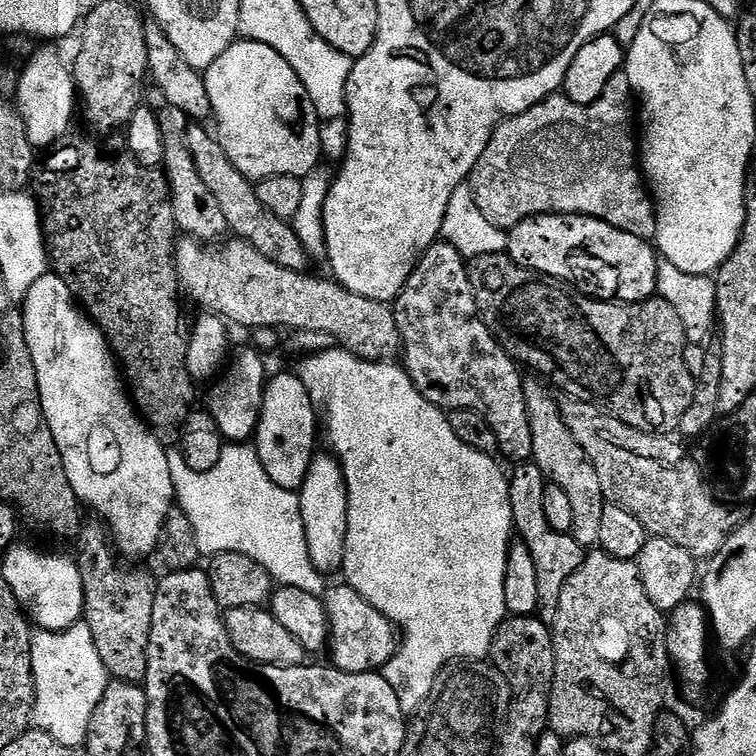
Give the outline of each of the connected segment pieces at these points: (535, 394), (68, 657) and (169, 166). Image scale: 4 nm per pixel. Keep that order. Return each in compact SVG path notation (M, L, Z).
M528 378L524 382L526 410L530 418L530 434L534 434L532 460L542 470L548 484L558 486L558 490L563 490L568 495L574 514L574 526L570 535L585 550L595 549L600 543L602 510L606 506L602 482L598 482L598 470L594 470L586 450L582 450L582 446L574 442L574 434L570 434L560 413L560 400L552 397L553 389L543 379L535 379Z
M81 622L65 632L33 631L32 673L36 683L36 704L32 707L35 727L62 742L62 746L81 747L88 739L94 706L102 702L102 694L110 682L106 666L98 658L90 626Z
M149 91L146 100L154 109L158 122L162 126L162 138L164 139L162 171L168 179L168 193L172 199L174 222L177 229L185 237L201 242L218 239L220 235L225 235L228 232L228 223L218 206L218 201L214 198L214 194L210 194L210 190L207 189L202 174L198 174L198 166L194 166L194 156L190 154L186 137L190 127L188 117L182 114L182 110L178 110L178 106L170 106L170 102L166 102L166 98L160 92Z

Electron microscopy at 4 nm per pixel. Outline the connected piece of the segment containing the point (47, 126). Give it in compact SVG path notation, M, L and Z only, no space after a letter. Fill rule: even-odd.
M44 46L41 52L36 52L28 60L28 65L23 66L18 82L17 96L14 101L20 110L20 117L24 119L26 134L30 138L33 148L43 150L51 146L55 140L60 140L68 132L68 127L72 124L72 111L78 108L78 93L76 91L76 81L73 73L64 65L64 60L55 52L55 47Z

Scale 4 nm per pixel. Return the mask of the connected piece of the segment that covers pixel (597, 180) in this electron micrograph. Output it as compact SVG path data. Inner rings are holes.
M622 70L618 74L614 74L614 78L610 78L610 82L606 82L606 90L602 90L600 97L592 104L575 104L570 102L568 97L563 94L553 94L547 96L542 102L530 106L530 110L526 110L517 116L509 116L494 130L486 150L482 150L482 158L478 158L470 177L472 193L478 202L478 210L482 210L482 214L491 224L505 230L513 228L518 222L522 222L531 216L545 216L551 212L557 212L558 214L576 214L578 216L598 218L618 230L626 230L626 234L638 234L638 238L649 242L655 241L656 210L641 169L638 167L638 140L634 135L634 128L632 132L632 120L634 124L632 104L634 108L632 84L628 80L627 71Z

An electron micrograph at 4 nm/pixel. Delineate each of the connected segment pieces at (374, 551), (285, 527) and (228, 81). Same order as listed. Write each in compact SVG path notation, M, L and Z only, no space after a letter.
M331 346L325 352L316 352L308 356L300 364L298 375L306 386L313 404L322 406L322 436L328 439L331 455L339 461L340 469L344 472L344 485L348 487L348 529L346 530L346 546L344 547L343 579L374 610L378 610L388 621L397 625L402 633L396 654L390 662L384 665L382 675L390 686L394 686L394 694L398 694L398 702L402 702L405 714L419 712L421 706L428 701L438 674L447 664L461 660L484 660L492 651L492 639L498 626L508 616L506 610L506 558L514 540L512 526L512 507L510 506L510 483L506 472L495 463L493 457L482 454L454 434L447 415L441 409L434 407L412 384L403 367L396 362L381 362L379 360L363 360L354 354L344 351L339 346Z
M225 443L218 466L205 472L190 470L178 450L168 452L168 461L176 491L175 503L190 518L190 526L194 526L201 557L211 558L219 552L246 554L246 558L254 558L258 566L265 568L277 585L294 586L294 590L307 592L321 591L322 576L314 570L306 546L300 497L270 482L270 474L266 474L251 443Z
M243 38L237 39L206 69L203 77L206 82L206 94L210 94L210 106L212 107L214 125L216 124L216 128L214 127L215 135L220 141L222 150L226 150L226 158L230 158L230 162L247 180L259 182L271 176L294 176L303 178L309 176L309 174L318 167L322 160L320 155L320 126L322 121L320 117L317 116L314 106L306 94L306 86L302 86L298 74L294 74L290 62L286 62L286 58L282 58L282 54L278 54L278 50L274 50L262 42L254 42L253 40L245 40Z

